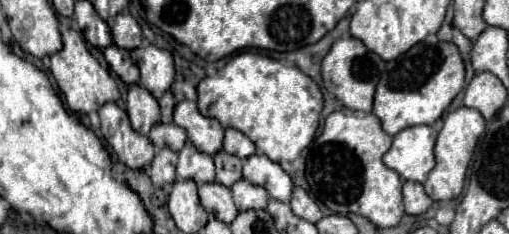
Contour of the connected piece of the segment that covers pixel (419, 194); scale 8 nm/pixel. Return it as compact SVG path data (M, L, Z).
M414 181L404 183L404 211L406 215L422 215L432 205L432 199L424 193L424 187Z

